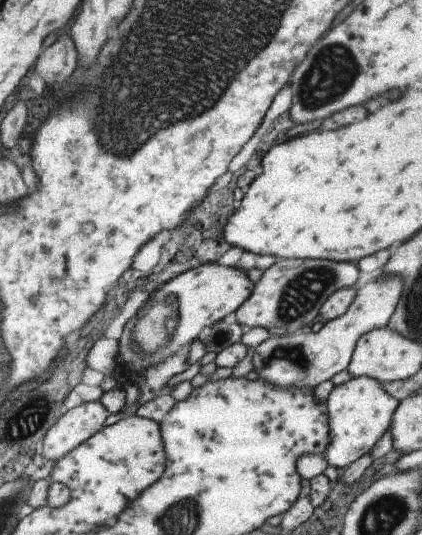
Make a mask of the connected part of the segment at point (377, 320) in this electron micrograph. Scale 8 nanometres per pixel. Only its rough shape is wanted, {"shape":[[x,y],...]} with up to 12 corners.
{"shape":[[401,276],[367,282],[319,331],[271,335],[253,371],[314,390],[348,369],[357,340],[388,326]]}

